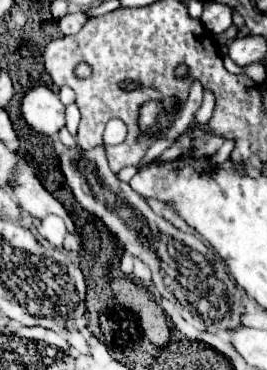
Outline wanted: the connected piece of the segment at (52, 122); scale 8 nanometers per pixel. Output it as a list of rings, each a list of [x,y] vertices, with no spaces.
[[[35,84],[21,98],[21,116],[41,134],[57,134],[65,126],[65,106],[47,86]]]

